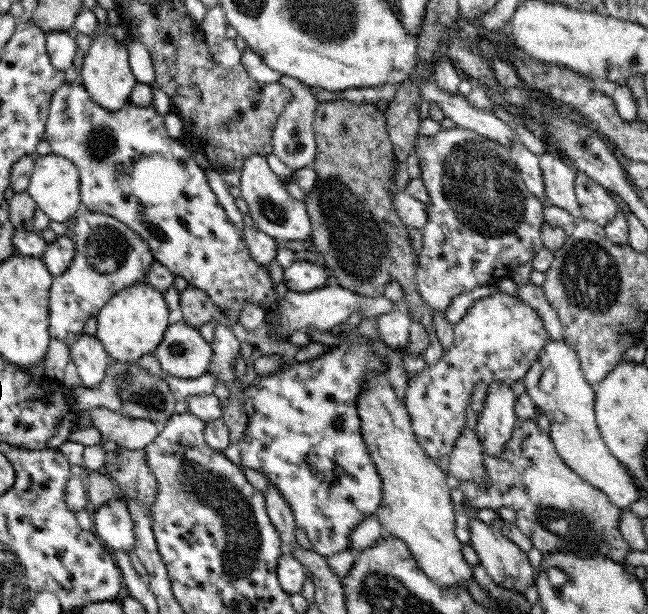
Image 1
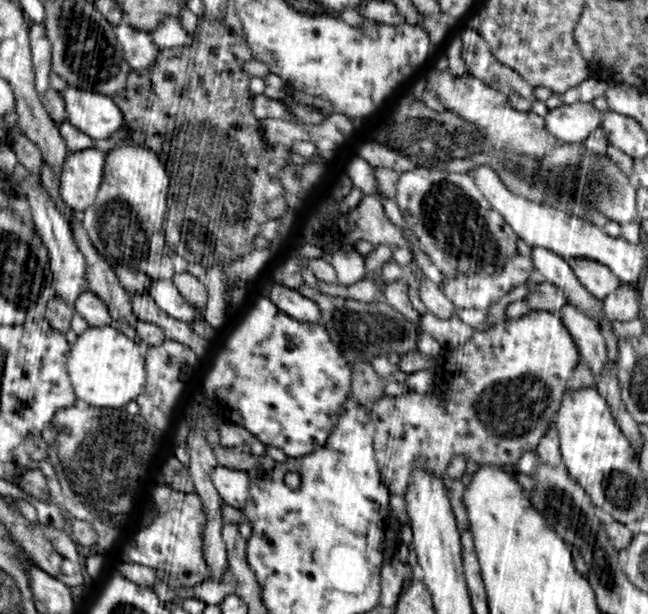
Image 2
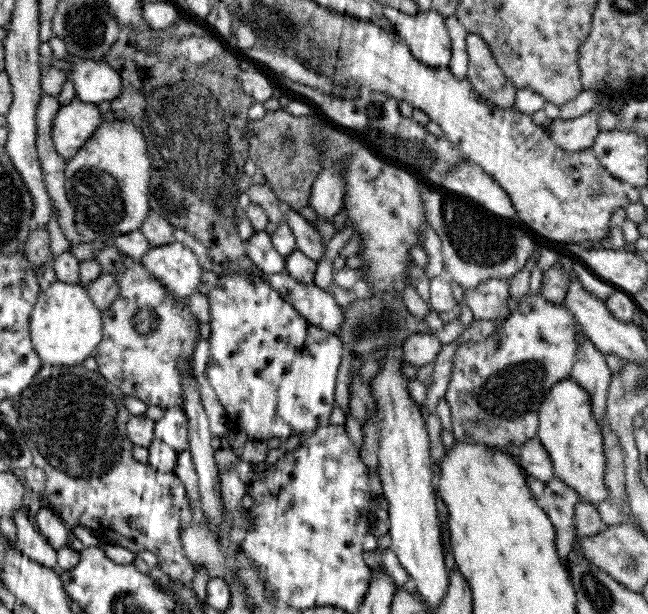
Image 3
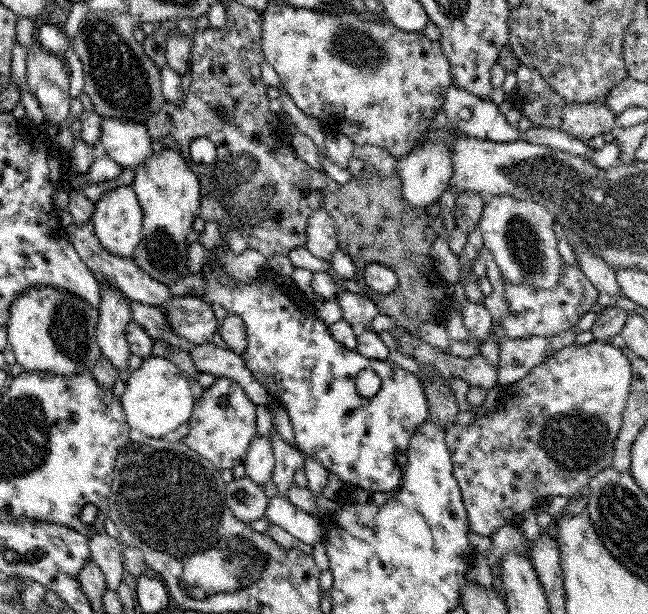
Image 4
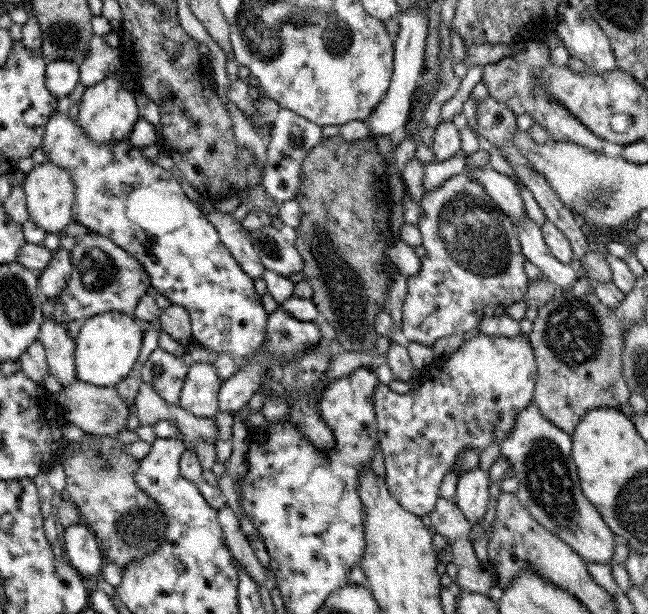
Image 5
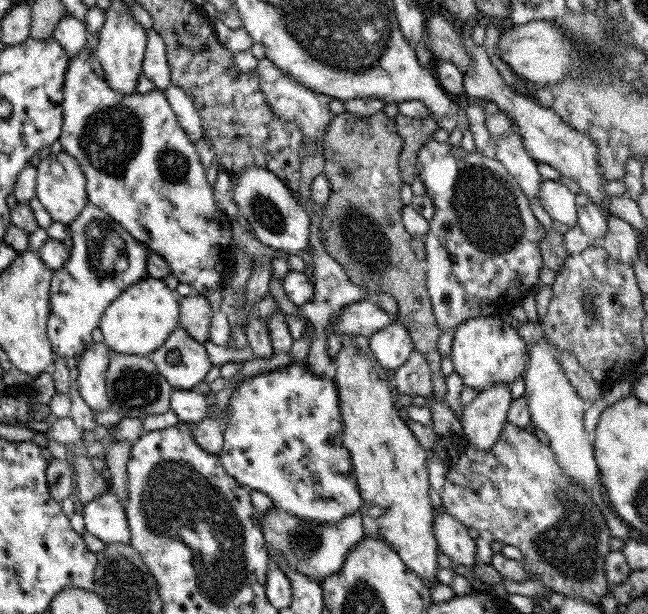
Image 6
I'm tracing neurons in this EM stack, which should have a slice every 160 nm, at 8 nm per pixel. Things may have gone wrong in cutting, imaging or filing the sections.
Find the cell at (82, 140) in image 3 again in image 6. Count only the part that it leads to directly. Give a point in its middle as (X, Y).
(64, 196)

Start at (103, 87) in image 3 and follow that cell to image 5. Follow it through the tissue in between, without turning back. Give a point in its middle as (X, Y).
(62, 76)

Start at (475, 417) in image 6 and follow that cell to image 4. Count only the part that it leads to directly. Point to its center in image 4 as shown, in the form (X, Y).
(546, 559)

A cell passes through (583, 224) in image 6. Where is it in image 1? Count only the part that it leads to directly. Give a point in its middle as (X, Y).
(598, 206)

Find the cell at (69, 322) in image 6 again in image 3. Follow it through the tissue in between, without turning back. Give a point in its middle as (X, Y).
(176, 266)

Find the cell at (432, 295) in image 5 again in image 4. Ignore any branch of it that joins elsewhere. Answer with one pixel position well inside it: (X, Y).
(532, 312)

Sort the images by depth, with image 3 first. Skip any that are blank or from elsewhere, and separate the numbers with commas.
3, 2, 4, 5, 1, 6

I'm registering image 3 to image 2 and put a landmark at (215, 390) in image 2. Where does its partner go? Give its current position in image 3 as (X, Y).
(217, 377)

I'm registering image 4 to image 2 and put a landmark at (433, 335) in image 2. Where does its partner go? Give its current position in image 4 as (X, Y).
(508, 370)

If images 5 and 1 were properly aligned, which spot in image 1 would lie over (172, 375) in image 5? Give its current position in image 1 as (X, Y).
(194, 350)

